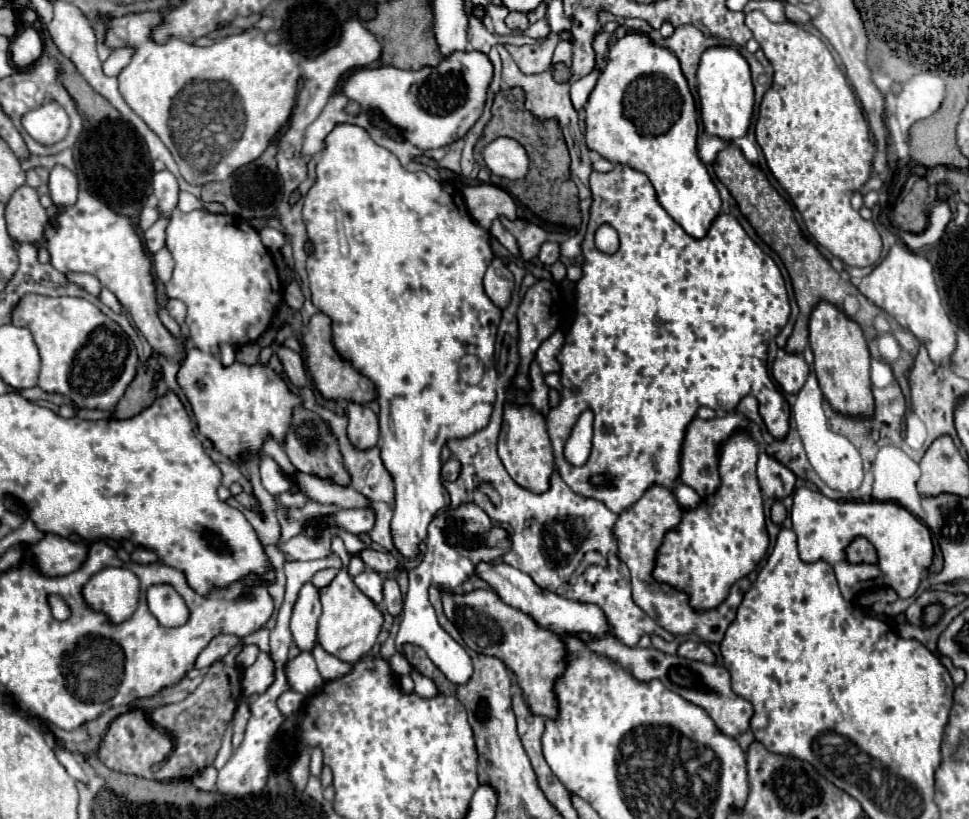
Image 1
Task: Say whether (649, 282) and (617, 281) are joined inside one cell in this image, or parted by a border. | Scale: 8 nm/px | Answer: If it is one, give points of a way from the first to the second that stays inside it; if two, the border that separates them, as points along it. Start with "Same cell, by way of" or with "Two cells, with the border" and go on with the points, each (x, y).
Same cell, by way of (638, 282)

